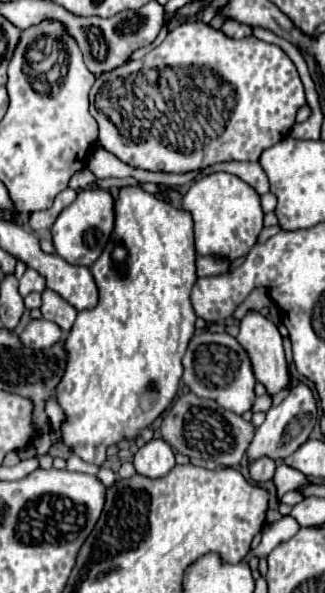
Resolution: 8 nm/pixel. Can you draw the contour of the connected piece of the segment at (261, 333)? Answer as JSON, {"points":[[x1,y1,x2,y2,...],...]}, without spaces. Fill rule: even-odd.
{"points":[[249,309,245,317,239,323,239,335,237,341,243,345,243,349,249,353,251,363,255,367,255,377,267,387,267,393,275,395,279,389,283,389,289,383,289,373,287,373,287,361,285,361,285,351,283,351,283,339,279,329,265,319,261,313]]}

